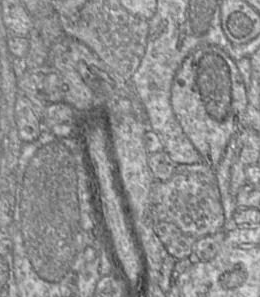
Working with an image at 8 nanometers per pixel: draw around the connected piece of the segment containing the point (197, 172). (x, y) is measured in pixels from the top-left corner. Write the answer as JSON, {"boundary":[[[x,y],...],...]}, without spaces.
{"boundary":[[[204,161],[178,165],[169,180],[155,180],[149,194],[149,212],[152,212],[155,233],[167,252],[177,260],[190,257],[196,241],[223,230],[227,222],[215,171]]]}

